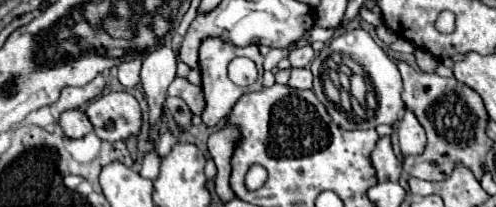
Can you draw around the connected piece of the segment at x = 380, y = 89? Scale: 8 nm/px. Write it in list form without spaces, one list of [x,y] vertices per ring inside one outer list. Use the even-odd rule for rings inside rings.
[[[361,27],[343,31],[341,35],[337,35],[335,39],[331,39],[331,43],[313,59],[311,71],[313,71],[313,75],[315,75],[315,83],[313,83],[315,95],[317,95],[319,101],[327,107],[327,111],[329,111],[331,117],[333,117],[333,121],[335,121],[337,125],[343,125],[345,129],[369,129],[369,127],[377,127],[377,125],[381,125],[381,123],[389,123],[389,125],[391,125],[391,123],[395,123],[395,121],[403,115],[403,111],[405,111],[405,105],[403,105],[403,101],[401,101],[401,77],[399,77],[399,71],[397,71],[395,63],[393,63],[393,61],[387,57],[387,53],[373,41],[373,37],[371,37],[365,29],[361,29]],[[331,53],[349,55],[349,57],[351,57],[353,61],[357,61],[357,63],[365,69],[365,73],[369,75],[369,79],[371,79],[371,83],[373,83],[373,89],[375,89],[375,95],[377,95],[377,111],[375,111],[375,117],[373,117],[373,119],[363,121],[363,123],[349,121],[347,115],[345,115],[345,111],[325,97],[325,93],[323,93],[323,83],[321,83],[321,77],[319,77],[319,75],[321,75],[321,63],[323,63]]]

